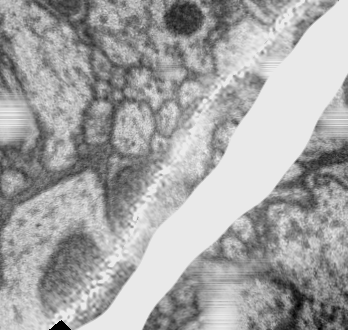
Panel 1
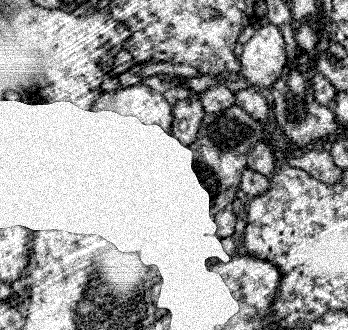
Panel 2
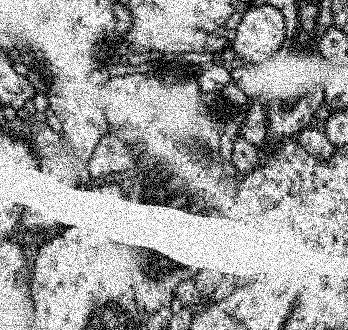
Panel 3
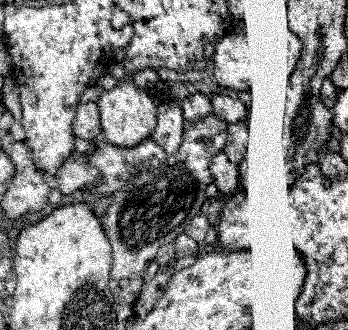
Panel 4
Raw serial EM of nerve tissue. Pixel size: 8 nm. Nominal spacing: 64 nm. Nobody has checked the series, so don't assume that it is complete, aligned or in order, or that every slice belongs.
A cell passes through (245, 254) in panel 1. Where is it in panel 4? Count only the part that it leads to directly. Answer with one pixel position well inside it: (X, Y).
(184, 246)

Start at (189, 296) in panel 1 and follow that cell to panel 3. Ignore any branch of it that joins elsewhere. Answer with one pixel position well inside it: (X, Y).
(157, 325)

